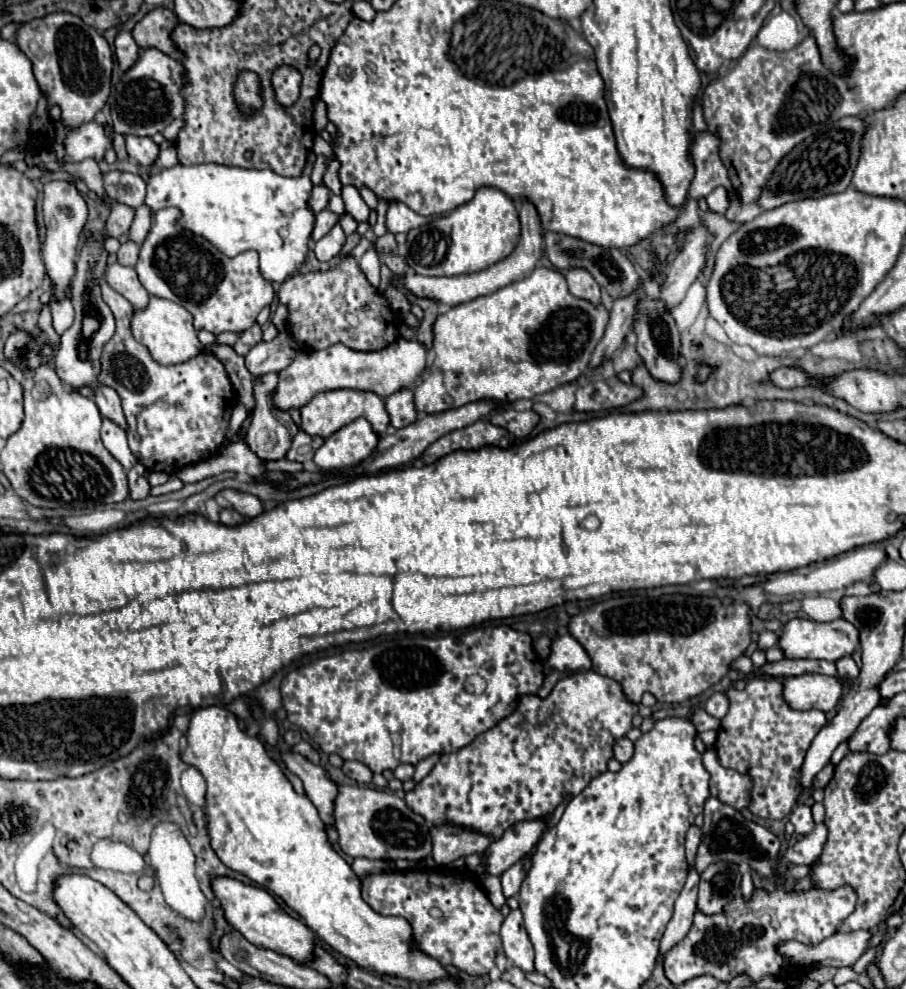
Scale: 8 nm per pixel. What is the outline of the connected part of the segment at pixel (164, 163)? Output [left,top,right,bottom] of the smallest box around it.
[154,147,178,169]

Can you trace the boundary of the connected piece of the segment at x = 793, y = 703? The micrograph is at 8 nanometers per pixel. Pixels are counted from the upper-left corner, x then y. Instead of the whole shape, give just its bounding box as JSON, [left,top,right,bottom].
[778,673,844,711]

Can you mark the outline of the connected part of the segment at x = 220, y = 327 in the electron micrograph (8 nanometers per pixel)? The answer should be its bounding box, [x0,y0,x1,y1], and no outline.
[136,209,274,335]

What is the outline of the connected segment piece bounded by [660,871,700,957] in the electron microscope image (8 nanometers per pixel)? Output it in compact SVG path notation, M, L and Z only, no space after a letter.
M690 871L686 885L680 893L680 897L676 899L676 907L674 907L674 915L666 927L666 933L660 941L660 957L672 947L676 945L680 939L686 937L686 933L692 927L692 917L696 913L696 895L698 895L698 881L700 875L698 871Z

